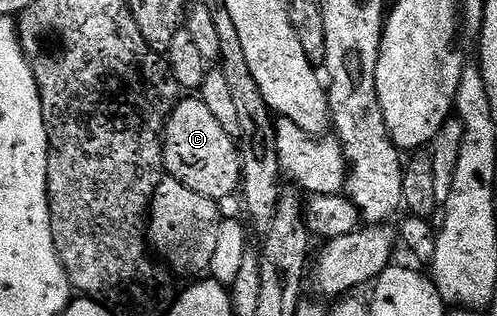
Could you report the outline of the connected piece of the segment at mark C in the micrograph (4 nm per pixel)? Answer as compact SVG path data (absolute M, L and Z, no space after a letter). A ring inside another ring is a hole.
M188 95L176 102L164 128L165 172L192 191L215 201L235 194L242 183L242 161L237 142L226 131L199 96Z

